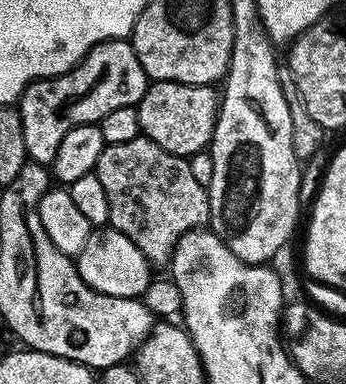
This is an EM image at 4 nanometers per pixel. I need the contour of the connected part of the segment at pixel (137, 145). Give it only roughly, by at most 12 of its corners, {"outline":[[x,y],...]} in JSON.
{"outline":[[107,143],[109,226],[155,268],[210,222],[189,158]]}

